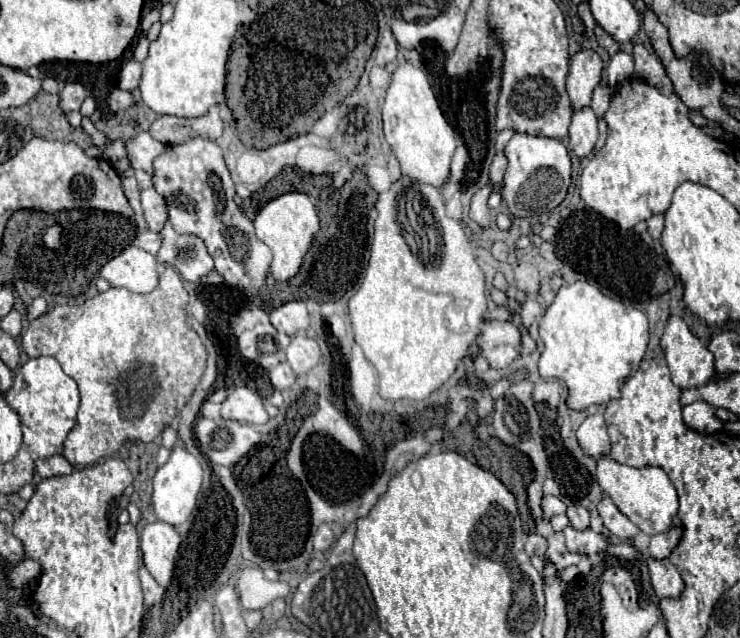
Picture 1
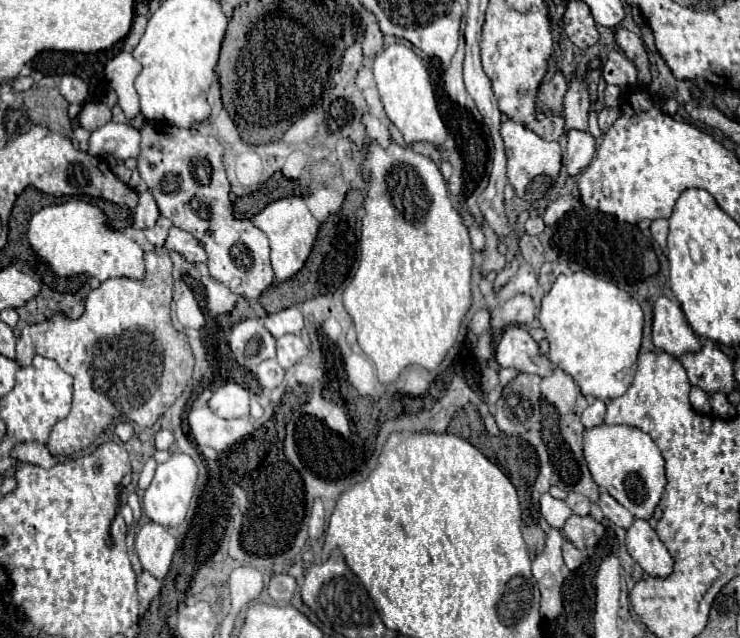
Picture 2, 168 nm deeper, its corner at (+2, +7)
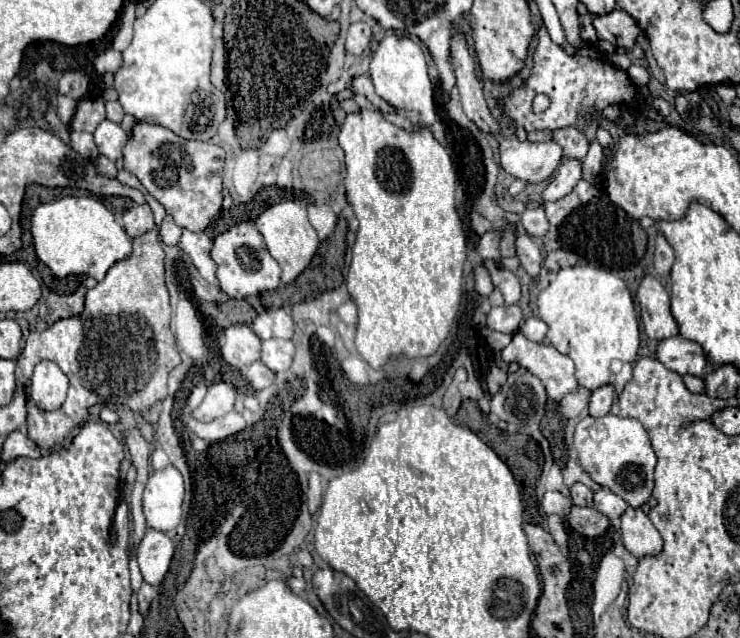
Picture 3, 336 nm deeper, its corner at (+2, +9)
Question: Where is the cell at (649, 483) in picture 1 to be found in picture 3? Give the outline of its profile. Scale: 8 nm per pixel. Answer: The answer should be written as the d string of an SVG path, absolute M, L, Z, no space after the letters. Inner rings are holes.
M613 413L605 417L587 415L575 429L575 449L583 469L595 483L609 487L631 507L641 507L643 503L647 503L653 491L653 469L657 457L653 453L645 427L637 419L617 417Z

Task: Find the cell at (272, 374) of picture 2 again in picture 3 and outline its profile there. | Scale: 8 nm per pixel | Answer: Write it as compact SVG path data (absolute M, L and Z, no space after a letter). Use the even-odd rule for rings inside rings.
M255 361L255 363L247 369L245 379L251 383L253 389L265 389L265 387L269 387L269 385L273 383L275 375L273 375L273 371L269 371L261 361Z

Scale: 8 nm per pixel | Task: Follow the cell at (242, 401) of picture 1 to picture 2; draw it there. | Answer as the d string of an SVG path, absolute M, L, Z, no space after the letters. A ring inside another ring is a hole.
M227 383L213 393L209 407L219 417L233 419L249 415L249 403L251 403L251 393L247 389L243 389L237 383Z

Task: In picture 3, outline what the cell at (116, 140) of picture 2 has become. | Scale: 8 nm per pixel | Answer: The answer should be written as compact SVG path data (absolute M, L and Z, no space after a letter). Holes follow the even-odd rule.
M107 119L101 121L99 127L95 129L93 137L95 137L95 145L101 155L109 157L111 161L121 157L121 147L125 145L127 133L117 123L111 123Z

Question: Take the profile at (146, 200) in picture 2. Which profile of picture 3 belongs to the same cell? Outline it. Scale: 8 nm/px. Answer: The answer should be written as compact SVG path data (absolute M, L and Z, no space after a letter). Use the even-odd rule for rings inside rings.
M135 205L123 213L123 227L129 237L139 237L153 229L153 213L149 205Z

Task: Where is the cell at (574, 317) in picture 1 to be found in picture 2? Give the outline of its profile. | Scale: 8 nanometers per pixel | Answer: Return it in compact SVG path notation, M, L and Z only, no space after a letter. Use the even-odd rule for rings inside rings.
M585 271L559 275L551 291L543 297L539 323L547 333L549 361L555 367L569 373L577 381L585 397L593 395L595 399L605 401L605 399L619 397L627 391L635 373L635 363L637 363L637 353L641 347L641 333L643 333L643 311L627 291L621 291L613 283Z

